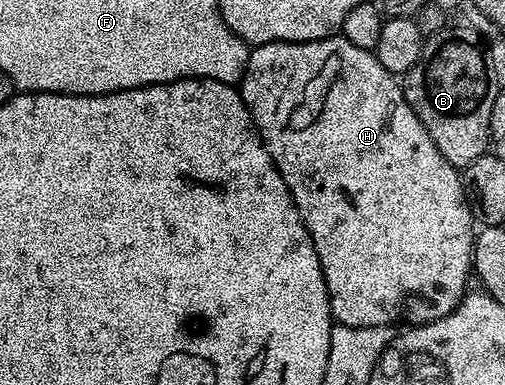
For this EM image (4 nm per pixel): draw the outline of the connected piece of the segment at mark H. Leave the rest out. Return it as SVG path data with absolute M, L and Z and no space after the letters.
M333 37L333 38L330 38L330 39L319 39L319 40L318 40L318 41L310 41L310 42L309 42L309 43L262 43L262 44L259 44L259 45L256 45L256 46L253 46L253 47L252 47L252 48L251 48L251 50L249 50L249 52L248 52L248 64L247 64L247 65L246 65L246 69L245 69L245 70L244 70L244 76L242 76L242 77L241 77L241 79L240 79L240 81L239 81L239 84L238 84L238 90L239 90L239 92L240 92L240 96L241 96L241 97L242 97L242 101L243 101L243 102L244 102L244 104L245 104L245 105L246 105L246 109L247 109L247 110L248 110L248 112L249 112L249 113L250 113L250 117L251 117L251 118L252 118L252 120L253 120L253 121L254 121L254 125L255 125L255 126L256 126L256 131L257 131L257 133L258 133L258 134L260 134L260 140L261 140L261 141L262 141L262 142L264 142L264 144L265 144L265 145L266 145L266 149L267 149L267 150L268 150L268 152L269 152L269 153L270 153L270 157L271 157L271 158L272 158L272 160L273 160L273 161L274 161L274 165L275 165L275 166L276 166L276 168L277 168L277 169L278 169L278 173L279 173L279 174L280 174L280 176L281 176L281 177L282 177L282 181L286 181L286 185L287 185L287 186L288 186L288 188L289 188L289 189L290 189L290 193L291 193L291 194L292 194L292 200L293 200L293 201L294 201L294 205L295 205L295 206L296 206L296 208L297 208L297 209L298 209L298 213L299 213L299 214L300 214L300 216L301 216L301 217L302 217L302 221L303 221L303 222L304 222L304 224L305 224L305 225L306 225L306 229L307 229L307 230L308 230L308 232L309 232L309 233L310 233L310 237L311 237L311 238L312 238L312 240L313 240L313 241L314 241L314 249L315 249L315 250L316 250L316 252L317 252L317 253L318 253L318 261L319 261L319 262L320 262L320 264L321 264L321 265L322 265L322 273L323 273L323 274L324 274L324 280L325 280L325 281L326 281L326 289L327 289L327 290L328 290L328 296L329 296L329 297L330 297L330 305L331 305L331 306L332 306L332 317L333 317L333 320L335 320L335 322L336 322L336 323L337 323L337 324L340 324L340 325L343 325L343 326L345 326L345 327L392 327L392 326L393 326L393 325L397 325L397 324L396 324L396 323L404 323L404 324L400 324L400 325L419 325L419 324L422 324L422 323L429 323L429 322L430 322L430 321L438 321L438 317L446 317L446 316L447 316L447 315L449 315L449 314L450 314L450 313L451 313L451 311L452 311L452 310L453 310L453 309L455 309L455 307L457 307L457 305L458 305L458 304L459 304L459 303L460 303L460 301L461 301L461 299L463 299L463 298L464 298L464 296L465 296L465 294L466 294L466 288L464 288L464 286L466 286L466 285L467 285L467 283L468 283L468 275L469 275L469 279L470 279L470 272L471 272L471 271L472 271L472 270L473 270L473 265L472 265L472 245L473 245L473 242L474 242L474 226L473 226L473 227L472 227L472 219L473 219L473 220L474 220L474 213L473 213L473 212L472 212L472 210L471 210L471 209L470 209L470 208L468 208L468 200L467 200L467 199L465 199L465 198L464 198L464 181L463 181L463 178L462 178L462 175L461 175L461 172L460 172L460 171L459 171L459 170L457 170L457 168L455 168L455 167L451 167L451 165L450 165L450 164L448 164L448 162L447 162L447 161L446 161L446 157L442 157L442 153L438 153L438 145L434 145L434 141L433 141L433 140L432 140L432 138L431 138L431 137L430 137L430 133L426 133L426 129L425 129L425 128L424 128L424 126L423 126L423 125L422 125L422 121L418 121L418 117L417 117L417 116L416 116L416 114L415 114L415 113L414 113L414 109L410 109L410 105L409 105L409 104L408 104L408 102L407 102L407 101L406 101L406 97L405 97L405 96L404 96L404 88L403 88L403 86L402 86L402 83L401 83L401 80L400 80L400 79L399 79L399 78L397 78L397 76L394 76L394 75L392 75L392 74L391 74L391 73L390 73L390 72L388 72L388 70L387 70L387 69L385 69L385 67L384 67L384 66L382 66L382 65L381 65L381 64L380 64L380 62L378 62L378 61L377 61L377 60L376 60L376 56L375 56L375 54L373 54L373 52L370 52L370 51L367 51L367 50L366 50L366 49L358 49L358 45L350 45L350 41L346 41L346 40L345 40L345 39L343 39L343 38L342 38L342 37Z

